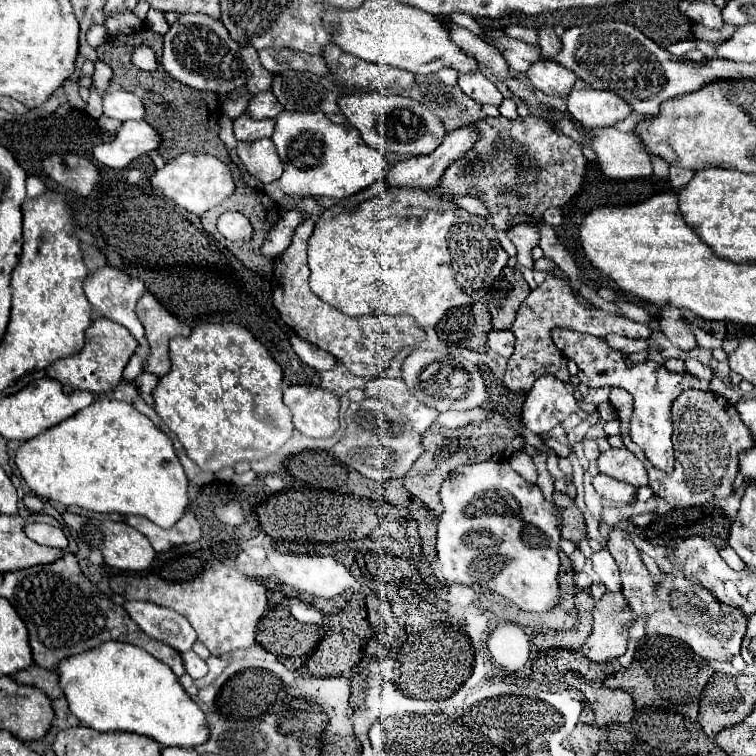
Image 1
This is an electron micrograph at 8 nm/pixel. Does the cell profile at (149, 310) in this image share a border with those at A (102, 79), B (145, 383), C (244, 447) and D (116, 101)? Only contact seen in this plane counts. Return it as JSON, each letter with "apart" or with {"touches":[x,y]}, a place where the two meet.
{"A":"apart","B":{"touches":[153,373]},"C":{"touches":[169,351]},"D":"apart"}

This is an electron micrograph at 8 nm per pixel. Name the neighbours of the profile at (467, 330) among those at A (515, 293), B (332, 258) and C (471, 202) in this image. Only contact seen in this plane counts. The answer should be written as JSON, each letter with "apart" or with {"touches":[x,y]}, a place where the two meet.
{"A":{"touches":[489,313]},"B":{"touches":[458,307]},"C":"apart"}

